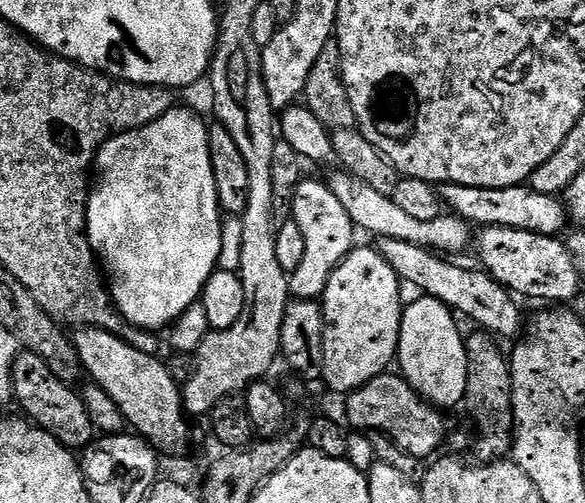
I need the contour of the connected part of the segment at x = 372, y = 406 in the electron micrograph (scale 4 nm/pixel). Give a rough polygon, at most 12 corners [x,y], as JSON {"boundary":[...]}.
{"boundary":[[395,372],[346,395],[347,418],[430,459],[444,411]]}

